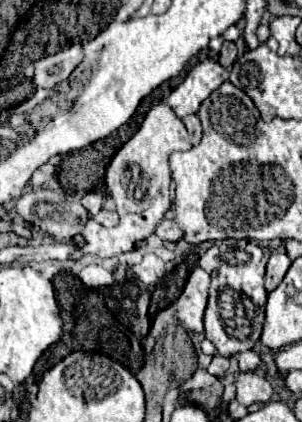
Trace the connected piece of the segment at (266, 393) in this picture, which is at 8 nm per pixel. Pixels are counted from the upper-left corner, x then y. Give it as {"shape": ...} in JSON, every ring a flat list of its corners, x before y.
{"shape":[[255,372,239,374,235,380,235,386,237,386,237,400,243,406,265,404,271,400,271,394,273,394,269,380,265,376,255,374]]}

